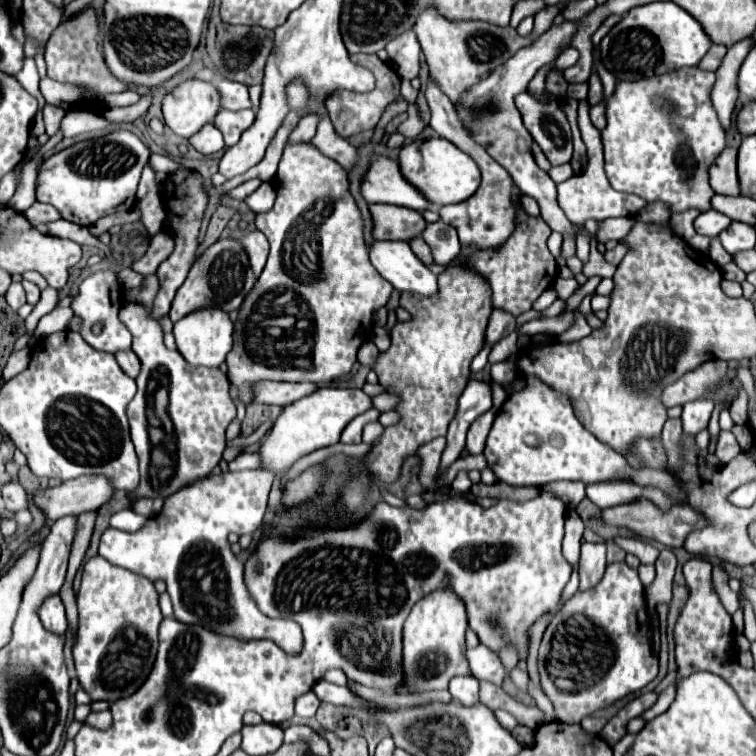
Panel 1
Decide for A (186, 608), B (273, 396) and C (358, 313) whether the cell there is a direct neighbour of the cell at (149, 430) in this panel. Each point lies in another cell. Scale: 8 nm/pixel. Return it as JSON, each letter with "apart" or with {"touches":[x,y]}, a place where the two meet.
{"A":{"touches":[187,483]},"B":"apart","C":{"touches":[227,378]}}

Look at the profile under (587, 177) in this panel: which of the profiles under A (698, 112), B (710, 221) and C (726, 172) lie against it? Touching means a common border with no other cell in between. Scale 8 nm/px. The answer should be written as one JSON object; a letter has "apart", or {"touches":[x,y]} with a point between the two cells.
{"A":{"touches":[607,175]},"B":"apart","C":"apart"}

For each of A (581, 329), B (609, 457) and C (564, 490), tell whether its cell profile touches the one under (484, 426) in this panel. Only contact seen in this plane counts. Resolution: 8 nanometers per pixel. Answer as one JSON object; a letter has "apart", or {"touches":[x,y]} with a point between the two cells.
{"A":"apart","B":{"touches":[489,431]},"C":"apart"}

